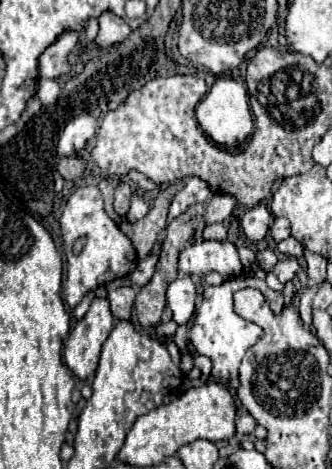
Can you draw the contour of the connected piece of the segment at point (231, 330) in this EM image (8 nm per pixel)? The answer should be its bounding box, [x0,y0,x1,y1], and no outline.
[173,277,283,383]

